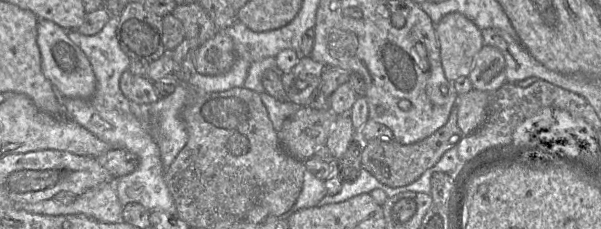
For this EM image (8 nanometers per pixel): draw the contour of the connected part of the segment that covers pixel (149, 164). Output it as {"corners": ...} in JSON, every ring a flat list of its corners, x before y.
{"corners":[[111,16,106,25,95,35,85,36,77,30,67,31,69,39,88,58,96,78,96,90,89,99,66,98,56,91,63,109,63,117,82,126,111,148,126,149,138,156,138,167,131,173,115,178,114,186,123,208,129,203,139,203,149,211,162,210,176,213,175,203,165,182,165,167,160,149,149,130,137,116,137,106,128,100,120,88,120,78,129,69,131,59,120,48,116,29,119,16]]}

